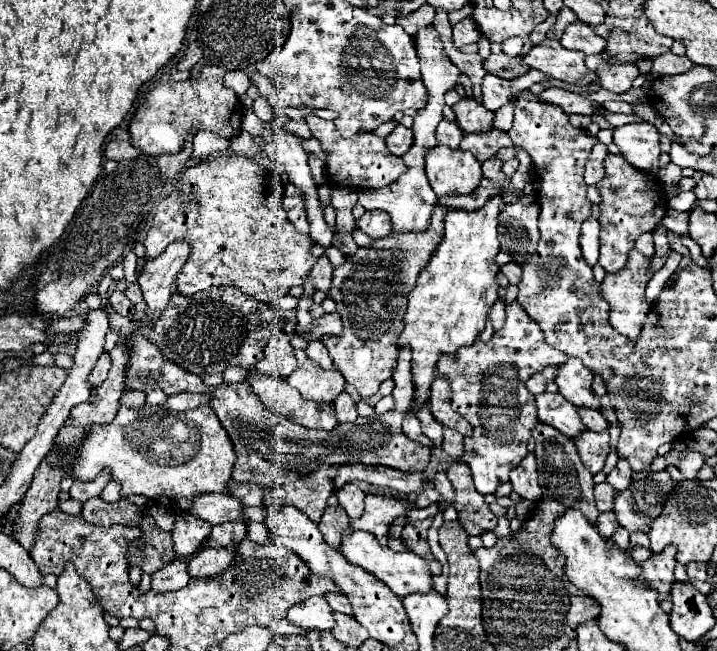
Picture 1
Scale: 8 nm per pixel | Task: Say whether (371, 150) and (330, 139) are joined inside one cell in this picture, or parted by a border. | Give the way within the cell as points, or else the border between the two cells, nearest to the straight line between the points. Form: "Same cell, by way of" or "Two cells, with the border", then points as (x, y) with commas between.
Same cell, by way of (347, 148)

